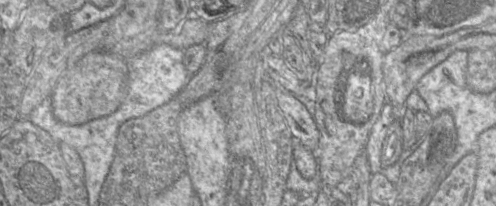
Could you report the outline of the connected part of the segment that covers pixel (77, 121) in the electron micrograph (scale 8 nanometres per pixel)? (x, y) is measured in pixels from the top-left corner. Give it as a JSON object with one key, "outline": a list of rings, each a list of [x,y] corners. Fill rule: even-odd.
{"outline":[[[109,52],[85,55],[58,80],[50,98],[55,118],[67,125],[81,125],[115,112],[127,90],[128,61]]]}

